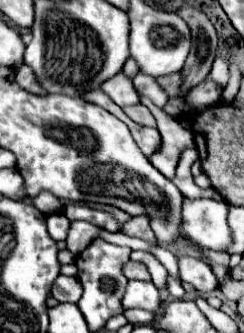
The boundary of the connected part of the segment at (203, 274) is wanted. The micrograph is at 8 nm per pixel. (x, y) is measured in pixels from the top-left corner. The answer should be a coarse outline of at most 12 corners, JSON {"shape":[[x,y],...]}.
{"shape":[[179,257],[183,281],[200,292],[218,285],[211,267],[193,257]]}

